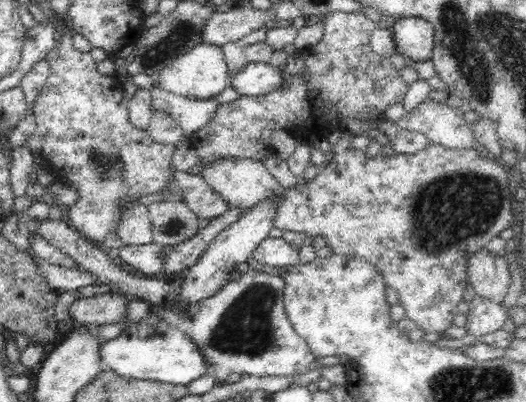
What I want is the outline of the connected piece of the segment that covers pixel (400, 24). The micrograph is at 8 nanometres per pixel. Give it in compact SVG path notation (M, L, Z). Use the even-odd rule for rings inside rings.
M420 17L398 19L392 26L396 52L414 62L431 60L435 46L434 25Z

